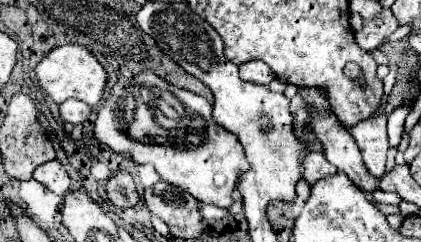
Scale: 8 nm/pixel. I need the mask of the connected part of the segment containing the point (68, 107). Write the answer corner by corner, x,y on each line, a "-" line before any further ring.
66,99
62,105
60,105
60,115
66,123
70,125
78,125
78,123
84,123
88,121
90,117
90,105
78,101
78,99

